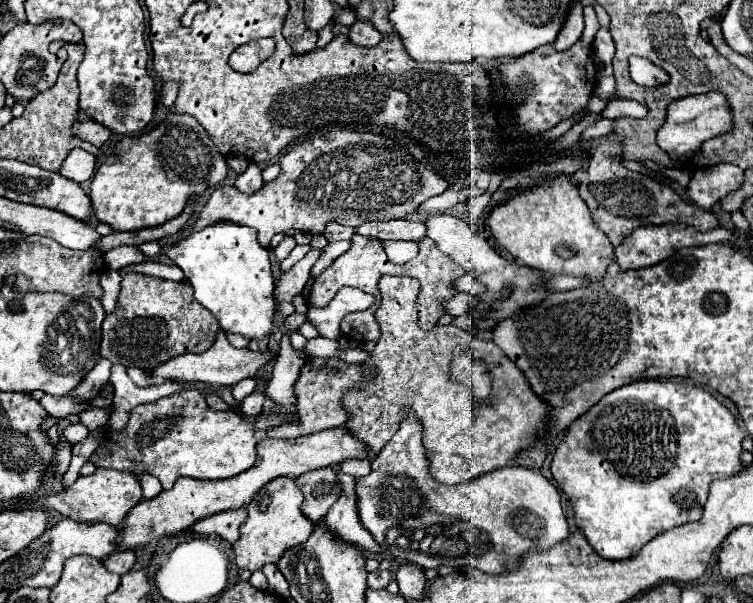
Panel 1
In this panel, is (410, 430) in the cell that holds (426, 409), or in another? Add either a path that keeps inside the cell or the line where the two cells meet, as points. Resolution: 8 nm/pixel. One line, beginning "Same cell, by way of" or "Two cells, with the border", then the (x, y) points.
Two cells, with the border (386, 444), (397, 433), (400, 423), (404, 420), (403, 408), (410, 406), (422, 422), (422, 427), (424, 428), (423, 442), (427, 453)

